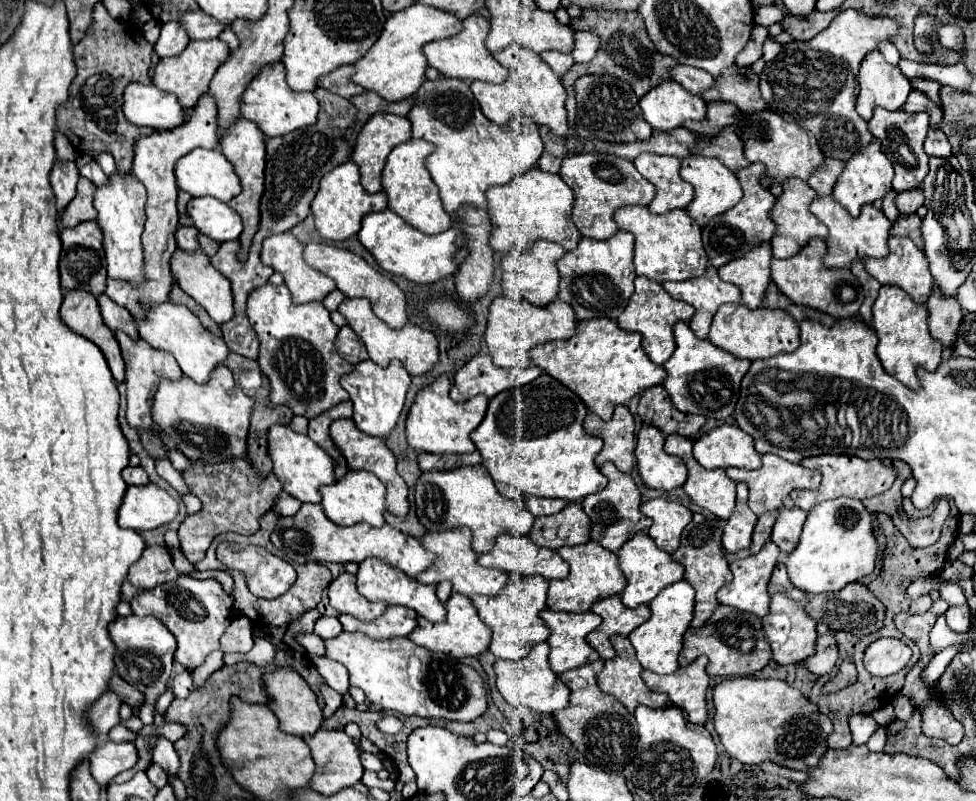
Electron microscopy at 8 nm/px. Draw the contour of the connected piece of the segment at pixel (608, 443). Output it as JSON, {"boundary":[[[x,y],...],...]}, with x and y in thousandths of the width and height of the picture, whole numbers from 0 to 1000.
{"boundary":[[[632,507],[628,514],[628,522],[624,527],[616,524],[612,517],[601,517],[597,524],[597,534],[618,547],[618,559],[610,572],[612,582],[618,582],[618,577],[628,577],[636,589],[647,589],[651,582],[651,527],[649,517],[642,512],[642,507]]]}

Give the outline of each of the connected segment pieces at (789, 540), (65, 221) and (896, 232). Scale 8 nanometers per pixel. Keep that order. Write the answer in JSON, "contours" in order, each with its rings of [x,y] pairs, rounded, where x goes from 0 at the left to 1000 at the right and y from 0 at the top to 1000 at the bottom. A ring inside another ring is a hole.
{"contours":[[[[800,632],[798,634],[798,644],[794,649],[794,659],[790,664],[790,674],[800,684],[802,692],[810,689],[813,682],[819,677],[825,647],[827,647],[827,639],[817,634],[817,632],[813,632],[813,634]]],[[[81,222],[79,245],[60,267],[60,280],[69,285],[69,282],[79,282],[87,275],[97,275],[99,265],[95,260],[95,242],[97,242],[97,230],[89,222]]],[[[921,267],[919,277],[915,277],[911,292],[913,295],[929,295],[938,302],[940,310],[946,312],[946,297],[944,297],[942,282],[944,282],[944,272],[940,267]]]]}

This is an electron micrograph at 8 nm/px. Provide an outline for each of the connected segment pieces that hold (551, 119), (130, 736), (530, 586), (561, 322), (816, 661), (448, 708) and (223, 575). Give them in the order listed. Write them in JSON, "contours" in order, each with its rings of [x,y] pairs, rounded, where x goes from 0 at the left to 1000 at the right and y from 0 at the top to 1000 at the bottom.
{"contours":[[[[519,57],[511,65],[505,67],[505,72],[519,85],[522,95],[513,105],[499,105],[493,100],[483,102],[483,115],[487,117],[489,127],[495,132],[495,142],[511,155],[519,157],[524,147],[534,140],[542,147],[546,147],[550,155],[563,157],[563,162],[571,170],[581,170],[583,157],[581,157],[581,140],[579,140],[579,110],[575,105],[575,97],[556,77],[552,67],[546,62],[540,62],[538,57]]],[[[124,904],[116,906],[114,914],[112,914],[112,924],[118,924],[118,926],[128,926],[128,924],[134,924],[136,926],[138,921],[140,921],[140,916],[136,911],[124,906]]],[[[522,717],[519,732],[511,739],[507,747],[495,747],[495,744],[483,744],[485,757],[491,764],[491,772],[505,787],[505,799],[501,811],[507,816],[507,821],[515,824],[534,824],[544,814],[544,809],[552,801],[558,801],[563,794],[563,784],[552,772],[552,764],[558,762],[560,749],[560,734],[563,724],[556,719],[538,719],[538,717]]],[[[509,370],[503,377],[501,385],[501,397],[499,397],[499,409],[497,409],[497,422],[499,422],[499,434],[501,444],[507,457],[511,459],[530,459],[530,457],[544,457],[542,437],[554,427],[560,424],[579,424],[585,422],[589,414],[589,392],[587,385],[569,372],[560,382],[548,382],[540,375],[526,375],[519,370]]],[[[849,789],[849,792],[837,797],[835,816],[831,821],[827,821],[823,826],[823,831],[835,844],[843,844],[856,834],[856,826],[858,826],[858,804],[856,804],[853,789]]],[[[349,789],[333,799],[333,811],[335,821],[356,834],[358,854],[370,859],[386,886],[405,886],[415,894],[456,896],[466,901],[489,899],[499,886],[497,854],[483,831],[458,816],[431,809],[419,797],[380,799],[368,789]]],[[[213,712],[213,713],[200,713],[195,715],[195,720],[199,723],[209,724],[213,722],[220,722],[223,724],[227,732],[228,735],[235,742],[239,749],[239,760],[247,767],[245,764],[244,759],[241,757],[240,747],[239,747],[239,735],[240,735],[240,724],[239,722],[231,713],[224,713],[224,712]]]]}

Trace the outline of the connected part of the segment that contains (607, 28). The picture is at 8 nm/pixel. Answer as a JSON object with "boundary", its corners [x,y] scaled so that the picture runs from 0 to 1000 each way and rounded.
{"boundary":[[[597,12],[593,25],[587,25],[585,32],[589,37],[603,37],[614,45],[614,62],[606,77],[601,77],[601,92],[632,92],[640,102],[647,105],[653,122],[663,117],[675,100],[685,97],[683,85],[692,82],[692,72],[683,72],[683,67],[675,67],[669,52],[663,45],[659,25],[653,15],[626,15],[626,12]]]}

